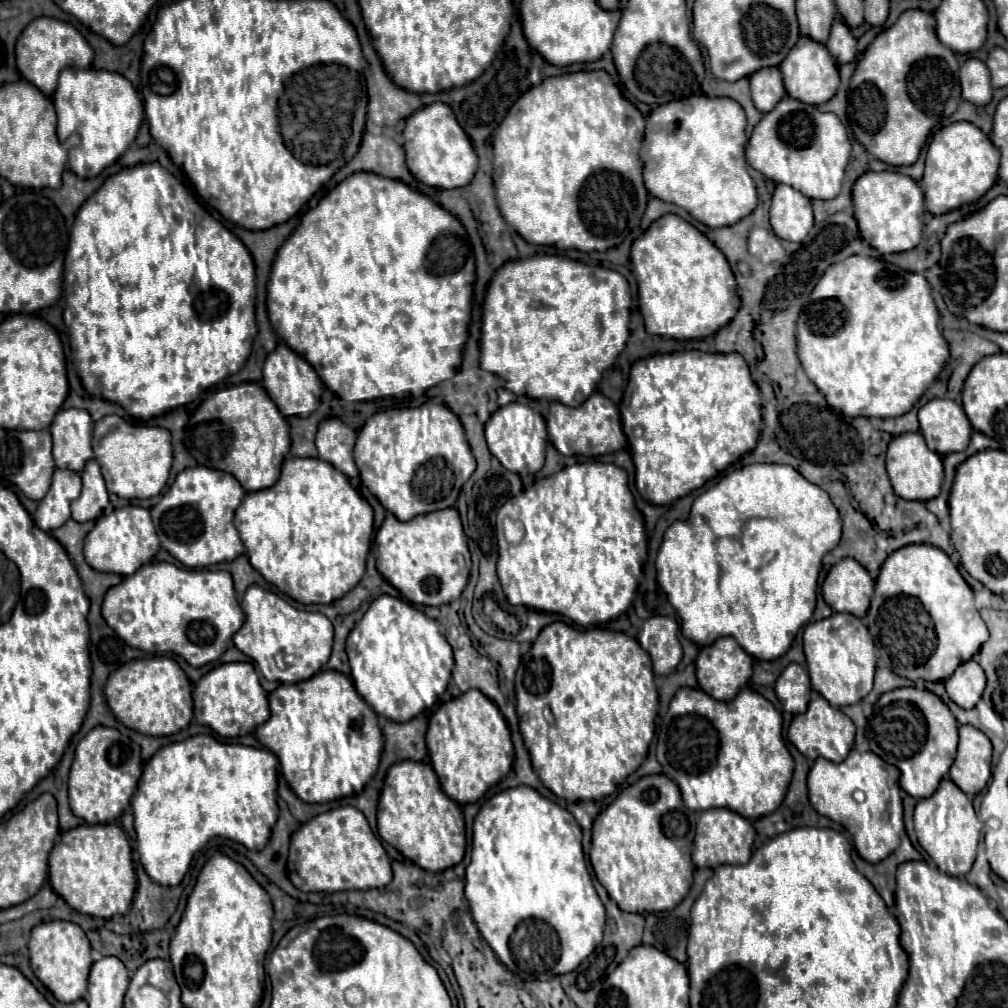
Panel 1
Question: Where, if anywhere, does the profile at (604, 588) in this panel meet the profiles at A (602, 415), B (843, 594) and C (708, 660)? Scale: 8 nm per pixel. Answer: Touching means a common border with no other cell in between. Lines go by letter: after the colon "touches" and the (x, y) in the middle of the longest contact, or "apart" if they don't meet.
A: touches (591, 458)
B: apart
C: apart

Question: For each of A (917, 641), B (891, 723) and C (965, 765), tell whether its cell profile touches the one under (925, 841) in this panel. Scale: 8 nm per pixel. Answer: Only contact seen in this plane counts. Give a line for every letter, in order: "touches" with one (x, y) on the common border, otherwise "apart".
A: apart
B: touches (934, 791)
C: touches (958, 786)

